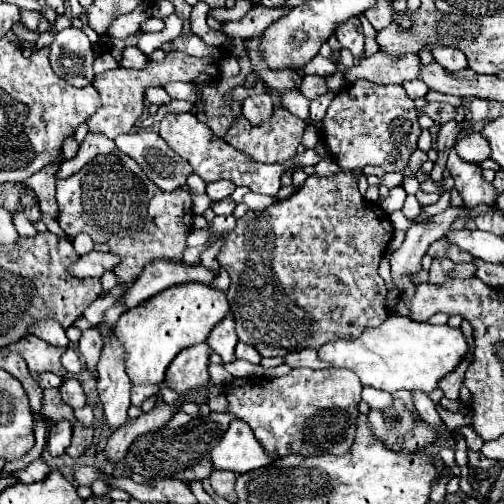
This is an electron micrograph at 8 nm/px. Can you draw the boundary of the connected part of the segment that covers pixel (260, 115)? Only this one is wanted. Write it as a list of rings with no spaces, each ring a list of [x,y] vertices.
[[[268,94],[247,96],[243,100],[243,116],[251,120],[251,124],[265,122],[267,116],[272,116],[274,106]]]

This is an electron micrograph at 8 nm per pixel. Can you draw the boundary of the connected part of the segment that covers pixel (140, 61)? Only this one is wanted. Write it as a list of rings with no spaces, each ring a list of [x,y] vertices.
[[[127,46],[127,48],[123,48],[119,66],[121,68],[145,68],[145,54],[141,50],[137,50],[135,46]]]

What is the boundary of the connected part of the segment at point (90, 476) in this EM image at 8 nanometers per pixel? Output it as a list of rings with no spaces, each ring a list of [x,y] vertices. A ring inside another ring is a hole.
[[[77,466],[75,468],[75,478],[79,484],[93,484],[93,480],[99,476],[101,472],[97,468],[91,466]]]

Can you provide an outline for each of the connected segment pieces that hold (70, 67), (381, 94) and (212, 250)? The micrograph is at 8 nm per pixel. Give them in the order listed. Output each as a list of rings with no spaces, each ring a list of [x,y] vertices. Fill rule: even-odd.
[[[71,26],[55,34],[49,60],[55,74],[73,86],[83,88],[93,82],[95,52],[91,52],[91,42],[83,30]]]
[[[367,80],[353,82],[333,98],[321,124],[325,130],[325,146],[341,168],[363,168],[371,164],[381,166],[385,172],[403,172],[419,138],[415,104],[399,84],[381,86]]]
[[[221,236],[221,238],[217,238],[217,240],[211,240],[211,242],[209,242],[209,246],[207,246],[207,248],[201,252],[201,264],[203,264],[205,268],[219,272],[217,254],[219,254],[219,250],[221,250],[223,242],[225,242],[225,236]]]

